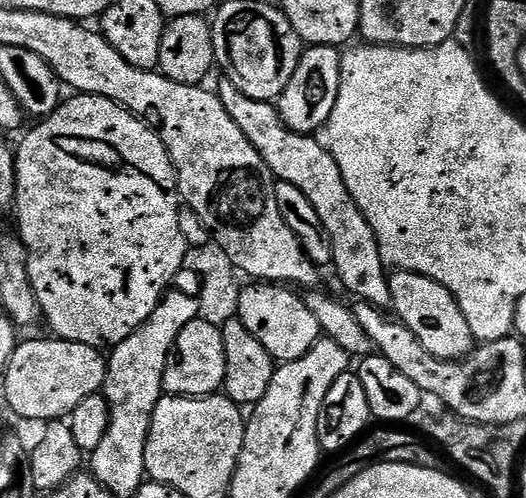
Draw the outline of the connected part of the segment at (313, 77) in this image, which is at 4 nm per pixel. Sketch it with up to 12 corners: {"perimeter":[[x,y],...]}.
{"perimeter":[[313,45],[277,99],[298,133],[326,126],[341,91],[340,50]]}

